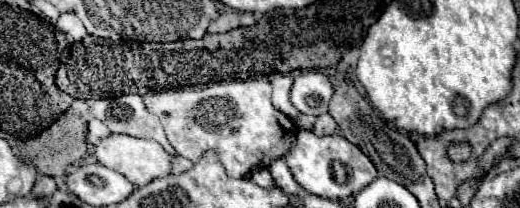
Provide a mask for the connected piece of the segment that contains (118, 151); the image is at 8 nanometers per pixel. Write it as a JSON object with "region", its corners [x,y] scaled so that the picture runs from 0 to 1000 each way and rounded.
{"region":[[[212,644],[208,663],[196,663],[185,712],[185,760],[196,798],[215,808],[242,846],[258,894],[281,894],[296,856],[312,856],[327,837],[327,769],[331,750],[296,673],[277,673],[277,663],[258,663],[246,644]]]}

